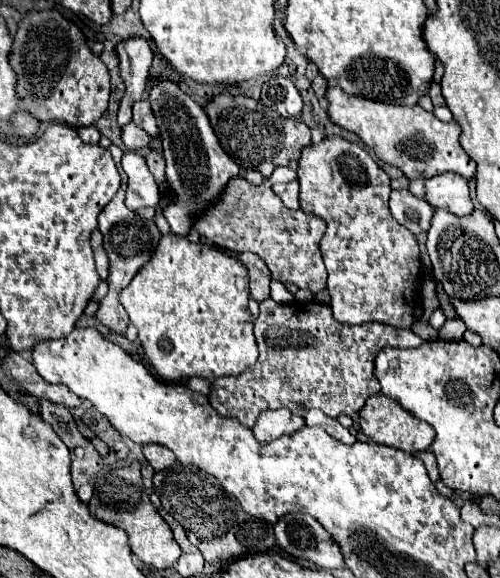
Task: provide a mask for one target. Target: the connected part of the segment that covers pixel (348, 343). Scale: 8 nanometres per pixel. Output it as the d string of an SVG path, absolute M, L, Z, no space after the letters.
M266 299L260 303L260 315L254 321L254 335L256 343L260 349L258 363L244 371L238 377L228 377L228 379L218 379L212 383L208 399L210 405L224 417L234 417L240 419L242 425L248 429L254 427L258 415L268 409L280 409L286 407L294 411L300 417L306 417L310 409L320 409L328 417L338 417L340 413L344 415L356 415L366 399L374 393L380 393L380 383L374 377L374 359L382 347L418 347L424 343L422 337L418 337L410 329L396 329L384 323L364 323L358 327L338 323L332 317L332 311L324 303L314 303L306 301L294 301L294 303L276 303L274 299Z

